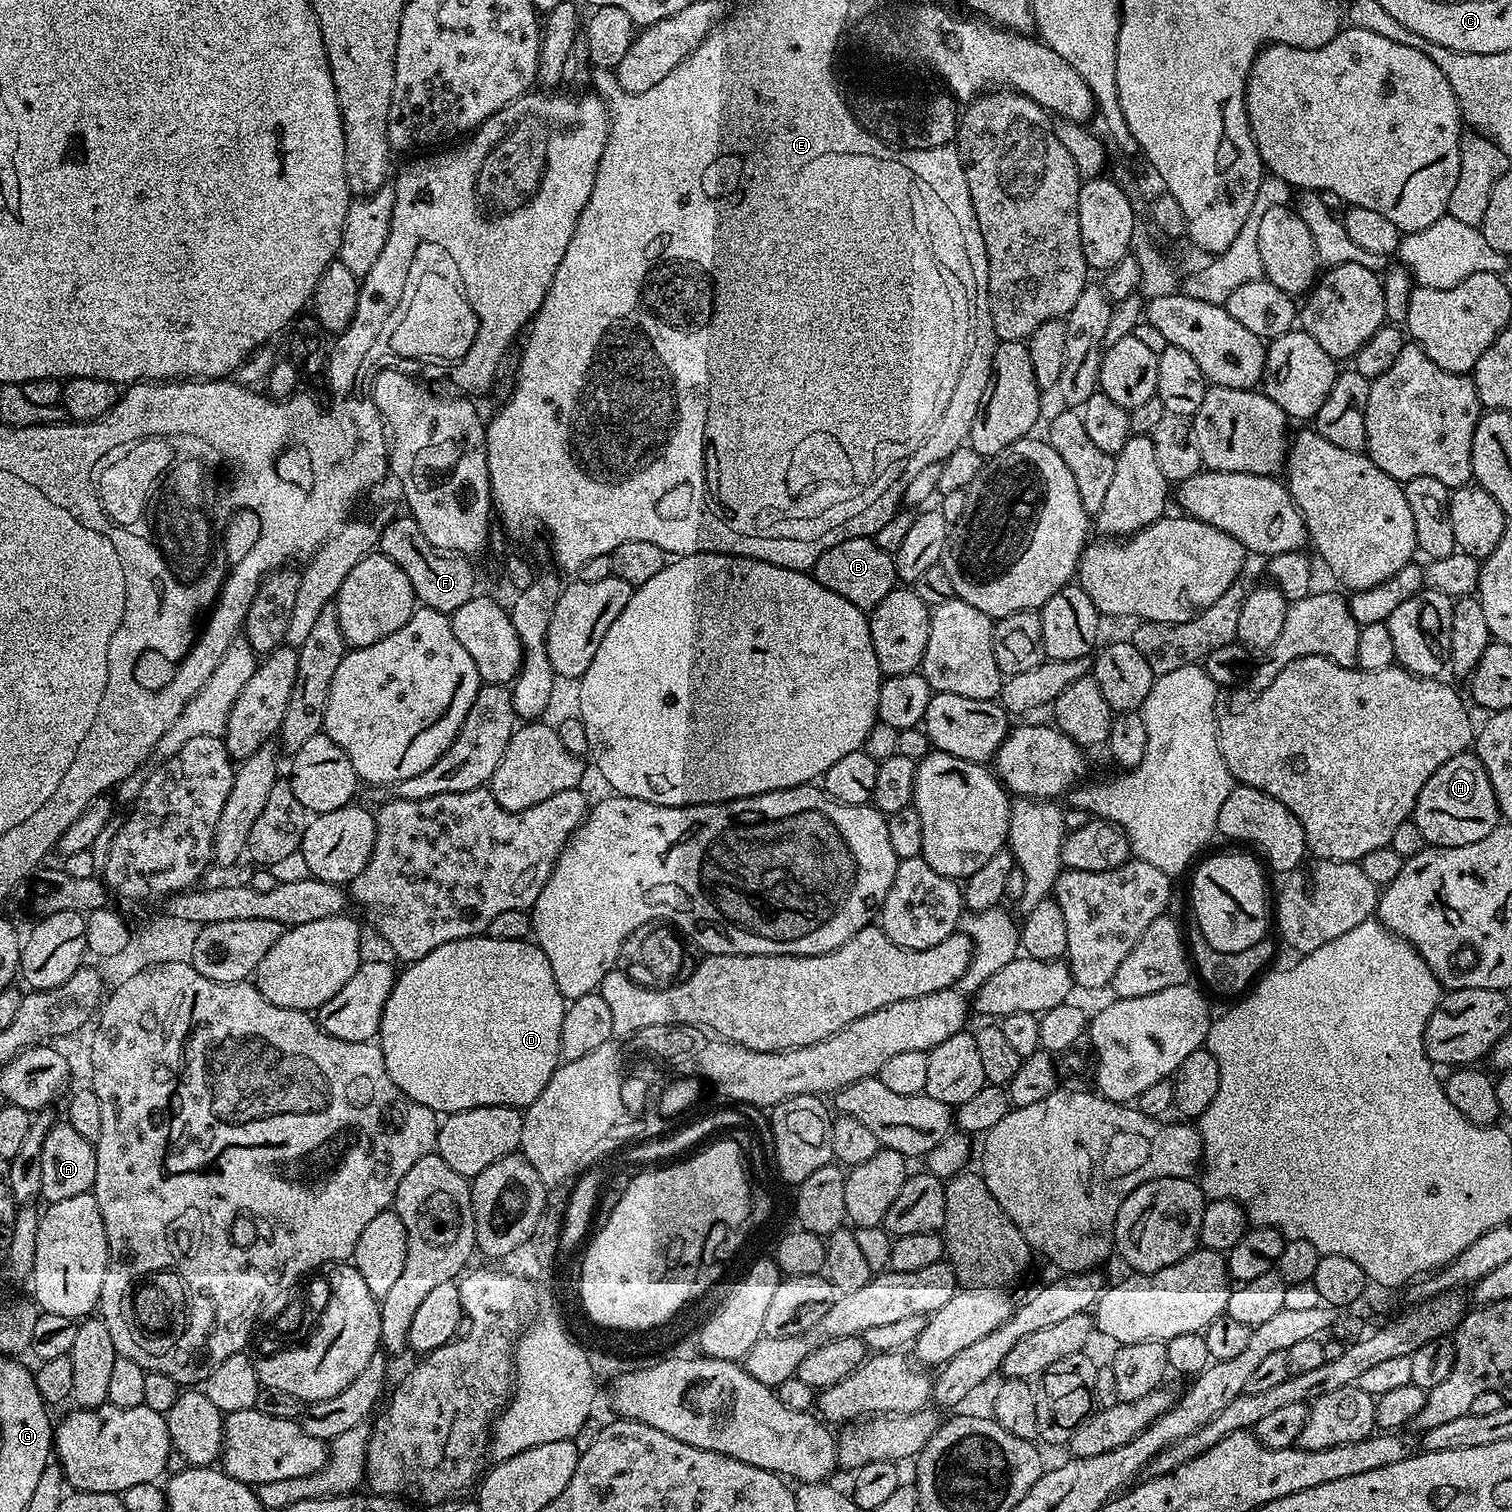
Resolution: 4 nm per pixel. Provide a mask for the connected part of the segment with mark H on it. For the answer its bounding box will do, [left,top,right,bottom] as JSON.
[1410,751,1502,848]

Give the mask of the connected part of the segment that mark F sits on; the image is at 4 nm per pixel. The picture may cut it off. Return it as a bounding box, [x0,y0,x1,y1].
[379,514,477,614]

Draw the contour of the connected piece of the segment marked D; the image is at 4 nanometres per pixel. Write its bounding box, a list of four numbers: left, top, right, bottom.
[378,934,566,1114]

